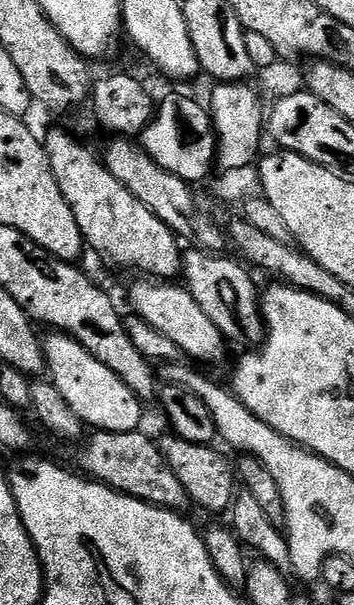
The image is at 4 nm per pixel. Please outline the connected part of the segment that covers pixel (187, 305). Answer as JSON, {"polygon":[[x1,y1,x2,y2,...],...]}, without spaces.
{"polygon":[[138,281,130,291,130,303,134,306,133,314,142,319,152,329,156,329,172,345,178,347,183,356,191,355,202,363,218,363,226,355,227,340,223,339,220,329,208,321,204,309,196,305,185,286,175,285,170,281]]}

